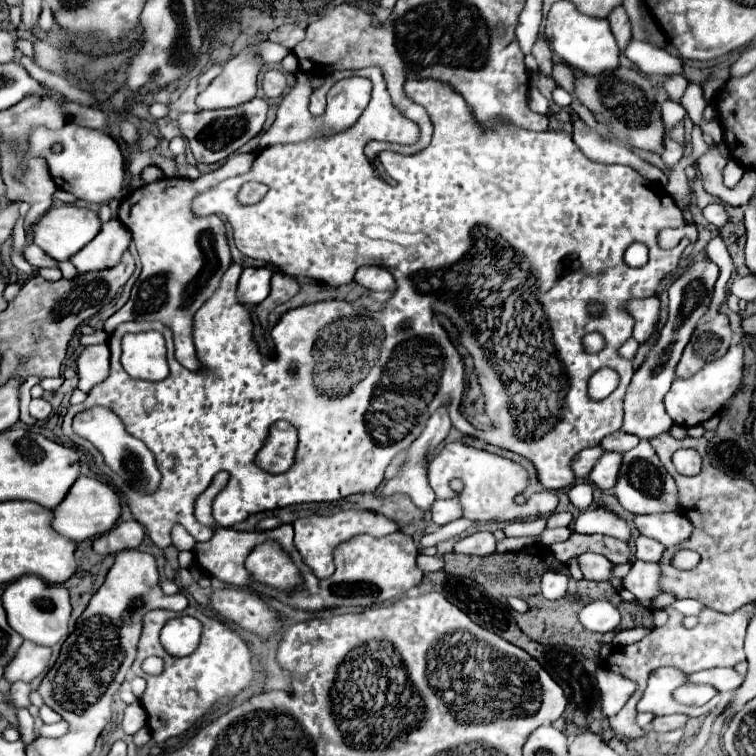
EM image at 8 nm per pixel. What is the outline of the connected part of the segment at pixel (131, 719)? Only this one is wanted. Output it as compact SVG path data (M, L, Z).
M139 700L129 704L124 712L122 728L126 734L133 735L142 727L146 726L147 713Z

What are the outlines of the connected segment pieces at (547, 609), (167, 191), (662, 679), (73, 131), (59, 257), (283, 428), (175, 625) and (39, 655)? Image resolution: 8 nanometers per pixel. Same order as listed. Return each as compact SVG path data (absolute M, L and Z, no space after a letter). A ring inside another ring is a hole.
M584 579L584 581L576 581L576 595L568 593L568 595L566 595L564 599L560 599L560 601L546 601L542 595L538 595L536 607L530 607L528 613L514 615L514 617L516 617L518 627L520 627L530 639L534 639L534 641L538 641L538 643L548 643L548 645L558 645L558 643L570 645L570 647L578 649L580 653L584 653L586 657L596 659L600 647L606 645L606 643L610 643L610 639L614 637L614 633L588 633L588 631L582 627L582 623L578 621L578 611L580 611L580 609L584 607L584 603L588 603L590 599L592 599L592 601L594 601L594 599L606 599L606 601L610 601L612 605L616 605L616 607L620 609L620 615L622 615L622 629L626 629L626 627L636 627L636 625L638 625L636 621L632 621L632 615L634 615L638 609L644 613L644 621L642 621L642 623L644 623L646 627L652 627L650 609L646 609L646 607L642 607L642 605L638 605L638 603L632 603L632 601L624 601L624 599L618 595L618 591L616 591L610 583L606 583L606 581L594 583L594 581L586 581L586 579Z
M236 153L228 157L228 161L222 167L206 175L200 175L198 179L162 179L152 185L138 187L132 195L122 199L120 221L132 233L134 245L140 255L142 273L132 287L128 303L122 309L118 309L110 319L106 319L106 333L112 333L116 325L124 321L160 319L174 331L178 363L182 363L186 369L200 367L192 343L192 315L214 293L222 273L228 269L232 259L226 241L226 229L220 217L196 217L190 211L190 201L194 201L198 193L212 189L212 185L228 177L246 173L252 161L252 153Z
M660 667L650 675L648 687L642 695L642 699L638 701L636 709L638 711L646 711L652 715L670 715L670 713L686 713L690 717L698 717L704 715L706 711L710 711L710 705L706 707L684 707L680 703L676 703L672 699L672 691L680 685L686 683L686 673L674 669L674 667Z
M66 123L58 131L36 127L28 135L28 149L24 151L22 161L14 173L18 179L22 177L20 173L26 171L26 161L32 157L46 159L56 187L62 191L74 193L78 199L84 199L88 203L98 203L98 205L106 203L110 199L120 199L120 191L122 191L122 183L124 183L124 157L120 153L118 143L112 137L108 137L104 131L80 127L76 123ZM54 143L62 143L62 147L64 147L62 153L50 151L50 147Z
M62 205L62 207L50 209L46 215L38 219L38 223L32 227L32 241L38 243L40 249L46 255L50 255L54 261L68 261L82 247L86 247L98 231L100 231L100 219L94 211L86 207L76 207L76 205Z
M276 421L270 427L268 439L258 451L255 458L256 465L262 471L284 473L292 465L296 443L298 443L296 429L288 421Z
M176 617L168 621L160 633L164 649L174 657L190 655L200 643L202 625L194 617Z
M24 641L24 645L14 655L14 661L10 661L10 665L4 667L4 679L8 683L14 681L30 683L44 671L48 659L50 659L50 647L40 647L30 641Z

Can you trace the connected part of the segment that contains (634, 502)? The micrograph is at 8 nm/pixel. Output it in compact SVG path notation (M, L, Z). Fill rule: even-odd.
M640 441L638 447L626 451L622 455L622 469L618 473L618 481L614 485L614 495L624 509L630 513L664 513L676 511L676 483L666 473L662 461L658 459L656 451L650 447L648 441Z

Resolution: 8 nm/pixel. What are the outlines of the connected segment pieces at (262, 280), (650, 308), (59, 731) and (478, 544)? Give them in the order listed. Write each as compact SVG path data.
M246 267L240 275L236 297L244 305L258 305L268 297L270 291L270 267Z
M648 297L648 299L634 299L628 303L628 311L630 315L636 319L636 329L638 329L638 335L634 335L634 339L638 343L644 343L656 321L658 321L658 309L660 309L660 301L658 297Z
M66 721L54 723L54 725L42 725L40 727L40 737L60 737L66 733Z
M476 531L454 545L454 553L468 553L468 555L490 555L496 551L496 539L488 531Z

